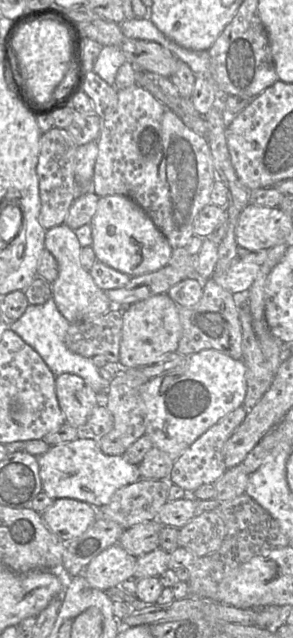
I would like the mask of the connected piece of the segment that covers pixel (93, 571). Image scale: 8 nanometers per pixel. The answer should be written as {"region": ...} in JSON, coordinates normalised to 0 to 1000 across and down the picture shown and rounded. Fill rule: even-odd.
{"region":[[[389,853],[317,875],[276,900],[307,920],[358,926],[454,908],[464,881],[468,873]]]}

